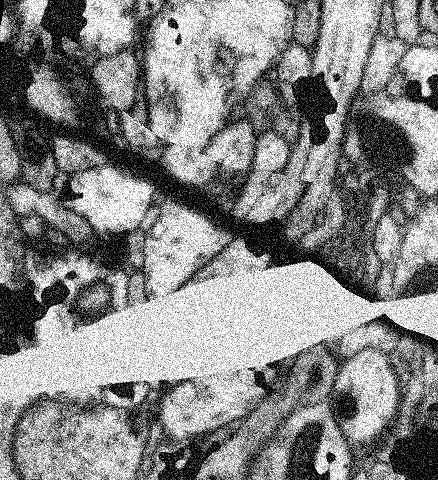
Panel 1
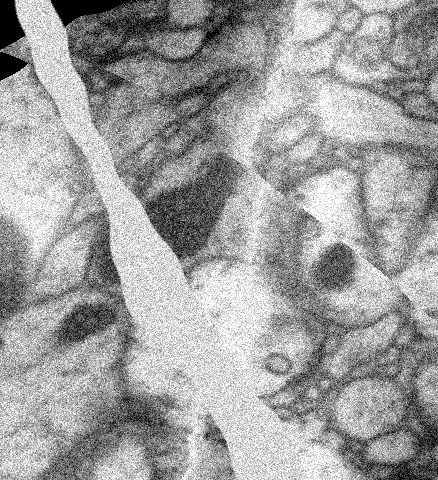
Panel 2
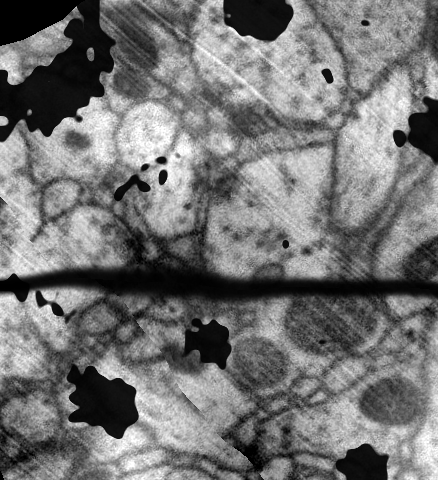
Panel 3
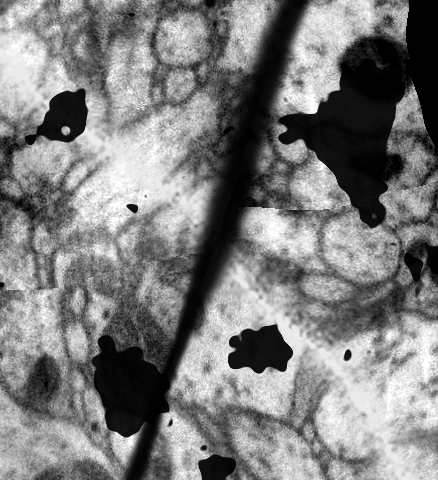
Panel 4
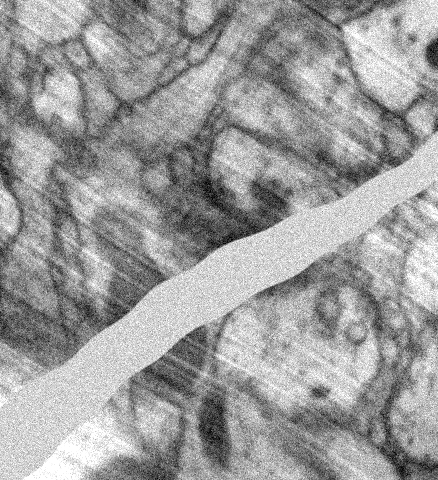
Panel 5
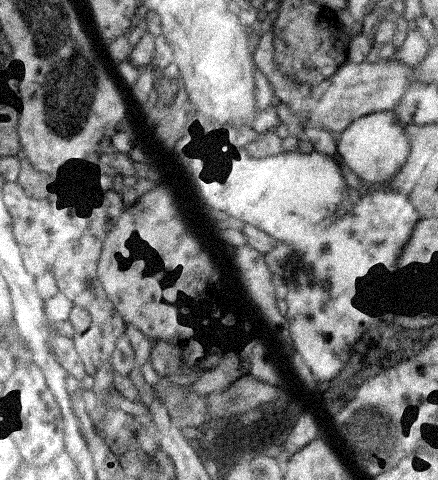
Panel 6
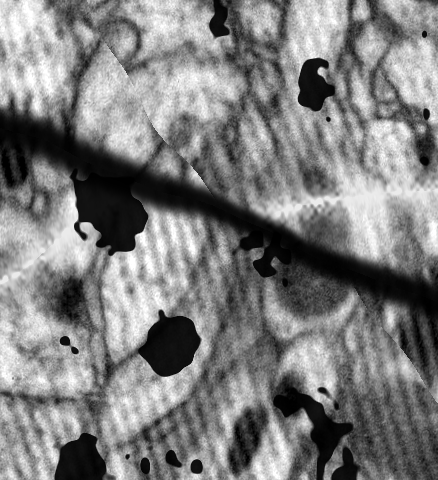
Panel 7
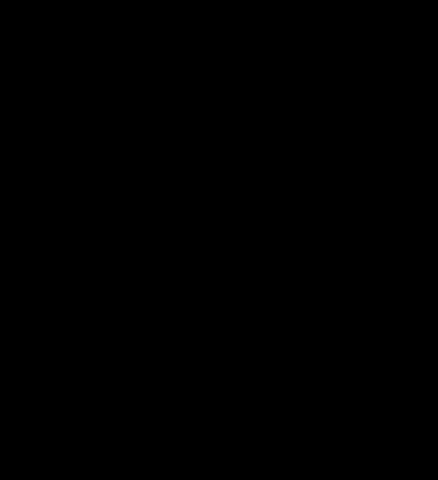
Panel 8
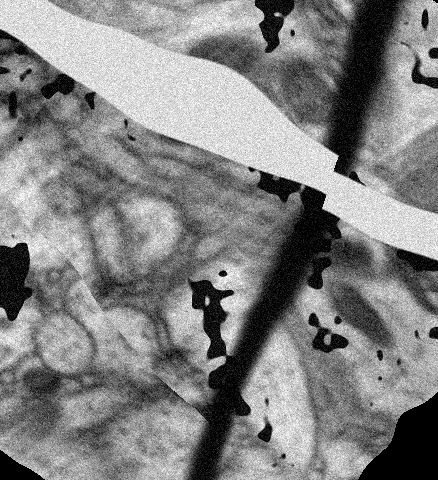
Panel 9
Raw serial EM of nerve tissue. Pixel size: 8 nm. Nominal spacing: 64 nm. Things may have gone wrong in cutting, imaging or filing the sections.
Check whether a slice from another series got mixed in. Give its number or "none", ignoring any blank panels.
6

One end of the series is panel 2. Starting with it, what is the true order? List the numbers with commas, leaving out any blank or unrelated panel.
2, 5, 4, 3, 9, 7, 1

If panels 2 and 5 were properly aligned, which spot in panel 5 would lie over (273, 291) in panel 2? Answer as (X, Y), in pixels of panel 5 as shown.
(294, 296)

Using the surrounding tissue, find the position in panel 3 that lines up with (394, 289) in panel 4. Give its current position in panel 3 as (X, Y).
(177, 91)

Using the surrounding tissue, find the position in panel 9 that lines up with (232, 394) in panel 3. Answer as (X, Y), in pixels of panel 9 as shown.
(284, 42)

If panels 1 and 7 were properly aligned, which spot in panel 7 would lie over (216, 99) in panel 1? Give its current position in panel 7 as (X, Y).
(145, 137)

